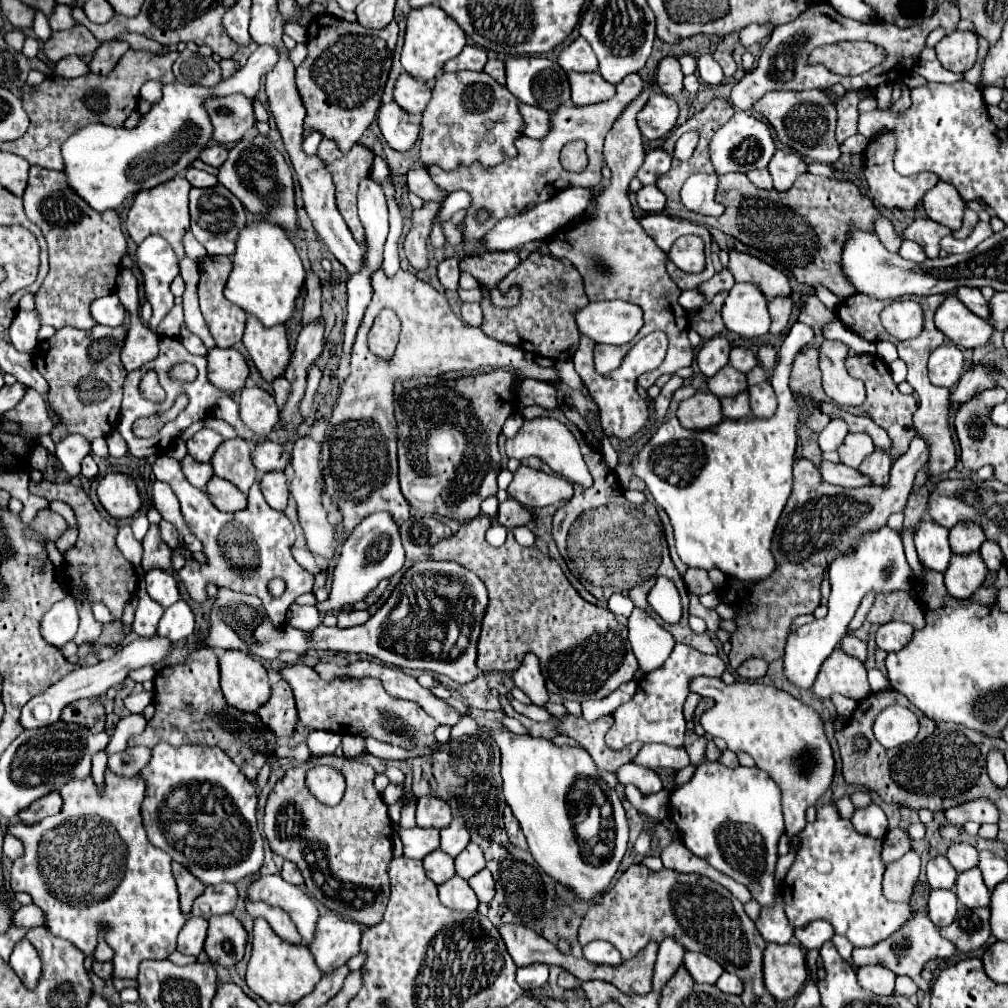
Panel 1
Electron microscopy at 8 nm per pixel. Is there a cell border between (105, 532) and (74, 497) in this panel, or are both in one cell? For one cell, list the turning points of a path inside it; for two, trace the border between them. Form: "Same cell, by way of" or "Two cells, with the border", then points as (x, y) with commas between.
Same cell, by way of (102, 534)

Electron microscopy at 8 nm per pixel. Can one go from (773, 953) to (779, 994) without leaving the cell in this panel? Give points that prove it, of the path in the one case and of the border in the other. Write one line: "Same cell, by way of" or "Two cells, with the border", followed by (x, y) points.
Same cell, by way of (772, 973)

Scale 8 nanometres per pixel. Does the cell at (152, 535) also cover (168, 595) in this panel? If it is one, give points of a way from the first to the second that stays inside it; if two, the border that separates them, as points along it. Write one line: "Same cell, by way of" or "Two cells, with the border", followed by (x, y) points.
Two cells, with the border (143, 574), (149, 572), (150, 570), (153, 570), (154, 568), (172, 571)

